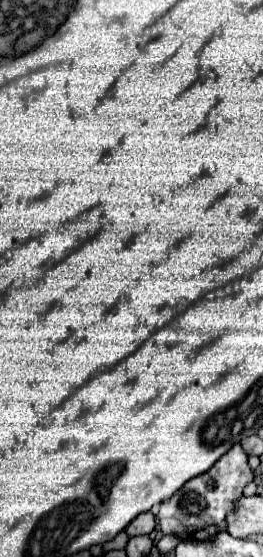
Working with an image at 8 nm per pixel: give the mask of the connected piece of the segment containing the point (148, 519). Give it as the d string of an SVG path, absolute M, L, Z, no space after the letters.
M145 512L129 524L127 534L129 536L141 536L141 534L149 534L153 528L155 528L155 516L151 512Z

